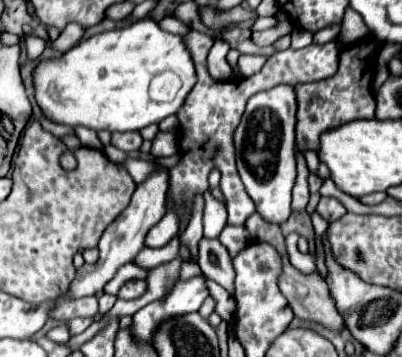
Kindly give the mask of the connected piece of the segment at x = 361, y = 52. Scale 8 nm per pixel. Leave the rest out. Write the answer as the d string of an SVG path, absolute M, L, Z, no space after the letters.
M366 37L358 43L350 43L342 47L338 55L338 71L324 81L316 83L304 83L296 85L296 97L298 97L298 113L296 113L296 143L300 147L300 157L298 157L298 177L294 185L294 197L292 197L292 211L294 213L304 213L310 193L308 193L308 167L304 161L304 151L306 149L318 149L318 137L326 129L334 129L342 123L354 121L354 119L372 119L376 113L376 99L372 91L372 79L376 71L376 55L382 47L382 41L376 37Z

